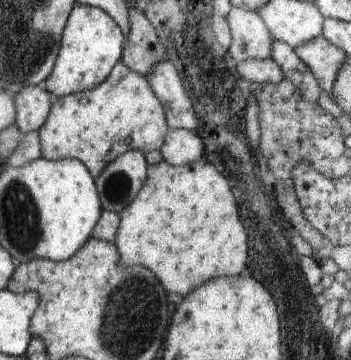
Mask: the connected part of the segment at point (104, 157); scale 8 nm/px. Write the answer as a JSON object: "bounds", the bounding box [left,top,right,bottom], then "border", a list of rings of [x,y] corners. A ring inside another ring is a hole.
{"bounds":[38,60,168,177],"border":[[[120,60],[112,68],[110,75],[94,89],[54,98],[52,109],[44,125],[38,129],[38,137],[40,137],[42,158],[76,159],[81,161],[94,177],[98,177],[108,163],[112,163],[116,157],[124,155],[127,151],[138,150],[147,154],[159,150],[168,129],[163,105],[150,89],[146,76],[128,69]]]}

